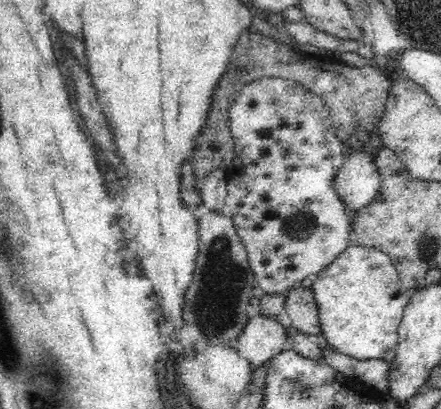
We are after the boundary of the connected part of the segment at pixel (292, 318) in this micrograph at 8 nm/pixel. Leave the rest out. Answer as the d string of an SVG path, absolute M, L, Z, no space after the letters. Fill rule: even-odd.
M296 285L285 292L284 313L288 323L310 336L321 335L318 304L313 291Z

